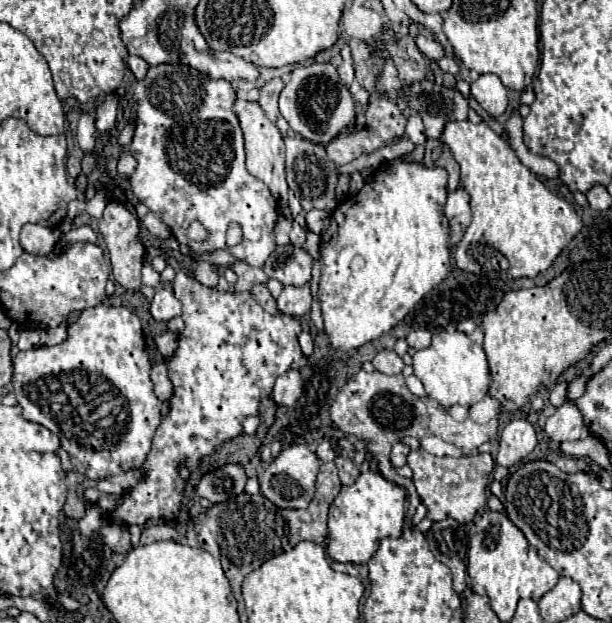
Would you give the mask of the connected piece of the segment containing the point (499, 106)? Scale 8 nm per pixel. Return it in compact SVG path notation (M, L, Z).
M482 74L476 82L470 84L470 94L476 98L476 102L494 118L502 116L508 106L506 88L494 74Z

